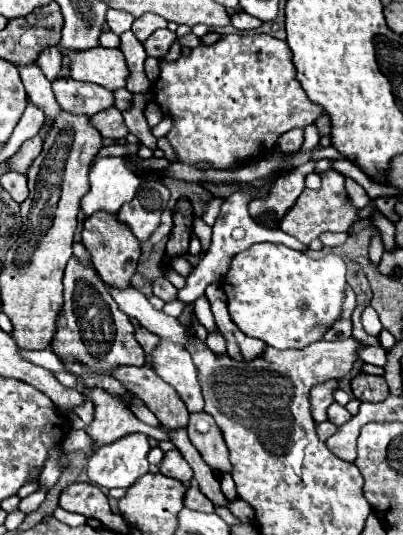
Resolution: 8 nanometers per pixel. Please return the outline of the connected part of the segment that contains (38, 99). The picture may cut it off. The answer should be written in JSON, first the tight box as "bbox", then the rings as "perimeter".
{"bbox":[18,64,62,136],"perimeter":[[[36,64],[20,66],[18,72],[20,72],[20,78],[24,82],[24,88],[28,92],[30,102],[44,112],[44,120],[46,122],[44,122],[44,130],[42,132],[44,132],[44,136],[48,136],[56,116],[62,112],[62,108],[58,106],[58,102],[56,102],[56,98],[52,94],[50,82],[46,80],[46,76],[40,72],[40,68]]]}

